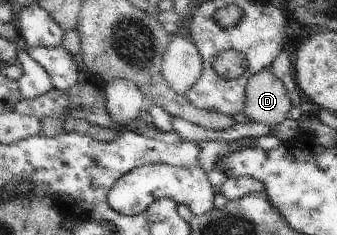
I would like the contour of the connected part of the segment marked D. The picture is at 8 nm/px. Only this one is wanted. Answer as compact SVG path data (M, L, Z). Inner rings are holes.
M268 68L263 69L247 81L244 113L250 121L263 123L271 127L280 125L287 120L287 114L293 107L288 94L289 90L285 88L281 78L277 78Z

